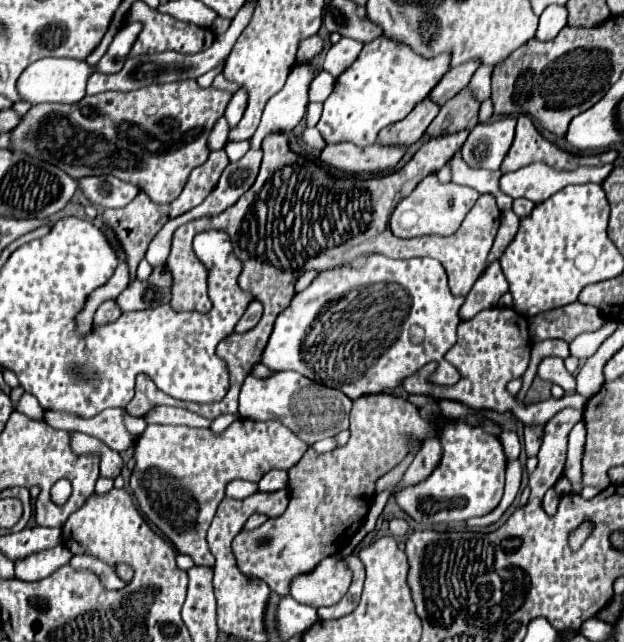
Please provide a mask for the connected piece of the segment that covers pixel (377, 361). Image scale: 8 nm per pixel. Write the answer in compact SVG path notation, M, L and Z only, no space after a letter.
M371 255L361 267L355 267L355 265L345 265L345 269L335 269L335 271L325 271L325 273L319 273L313 283L297 293L289 307L283 309L279 315L277 315L277 321L275 321L275 327L271 331L271 337L267 341L267 347L263 349L261 353L261 363L267 365L271 371L297 371L301 375L305 375L307 379L311 381L317 381L317 383L323 383L327 387L333 387L333 389L341 389L349 399L357 399L361 397L363 393L385 393L385 391L391 391L393 387L399 385L401 379L417 373L423 365L427 365L429 361L443 361L443 355L455 345L457 341L457 325L459 325L459 307L461 307L461 301L463 297L455 297L451 295L449 291L449 285L447 285L447 273L443 269L443 265L431 257L421 257L421 259L405 259L405 261L395 261L395 259L389 259L389 257L381 257L381 255Z

